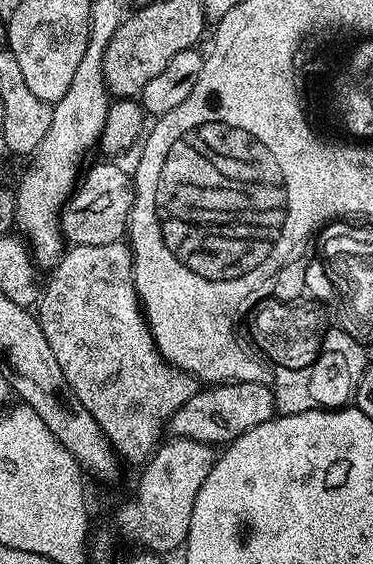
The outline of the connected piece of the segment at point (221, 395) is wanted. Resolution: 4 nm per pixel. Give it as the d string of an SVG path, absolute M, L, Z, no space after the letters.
M258 380L249 382L221 382L196 389L194 396L185 400L177 412L169 420L169 430L176 438L192 438L216 448L231 442L237 436L249 432L249 428L257 428L257 424L265 424L276 417L275 391L270 385L262 386Z

